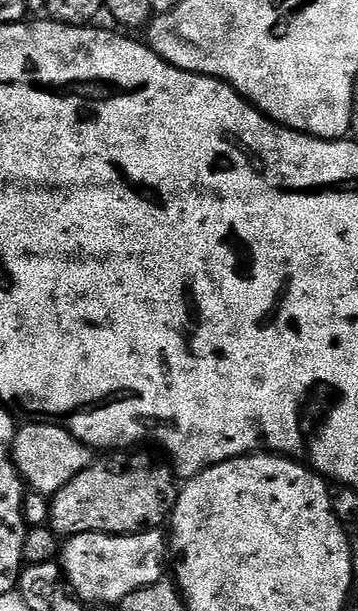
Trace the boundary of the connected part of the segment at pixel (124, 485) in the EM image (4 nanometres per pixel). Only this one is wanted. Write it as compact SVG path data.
M109 456L106 462L94 461L71 484L59 488L49 504L49 529L59 536L74 534L142 534L144 530L164 527L170 521L173 506L177 503L179 482L174 471L165 466L120 466L116 457Z

